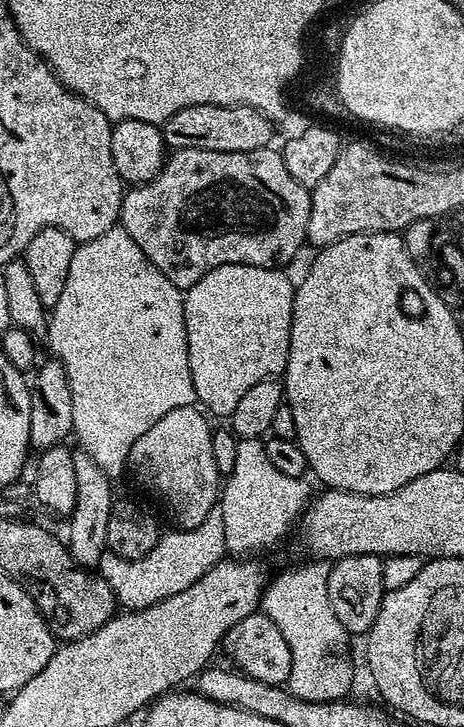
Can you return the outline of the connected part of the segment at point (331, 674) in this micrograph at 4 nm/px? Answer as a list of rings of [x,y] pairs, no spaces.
[[[324,562],[308,563],[312,564],[300,564],[297,568],[288,568],[285,572],[280,572],[277,576],[273,575],[269,579],[264,590],[262,611],[276,623],[278,630],[282,630],[286,643],[290,645],[290,678],[286,685],[290,695],[315,704],[344,700],[347,692],[352,688],[352,664],[346,657],[340,655],[344,652],[344,643],[350,640],[350,634],[342,626],[342,622],[338,622],[330,606],[329,565]]]

